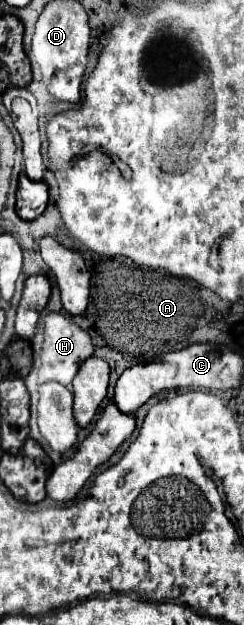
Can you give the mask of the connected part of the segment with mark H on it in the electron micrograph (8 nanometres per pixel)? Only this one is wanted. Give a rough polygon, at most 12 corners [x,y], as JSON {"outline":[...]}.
{"outline":[[60,313],[44,317],[38,383],[72,389],[94,355],[90,335]]}

